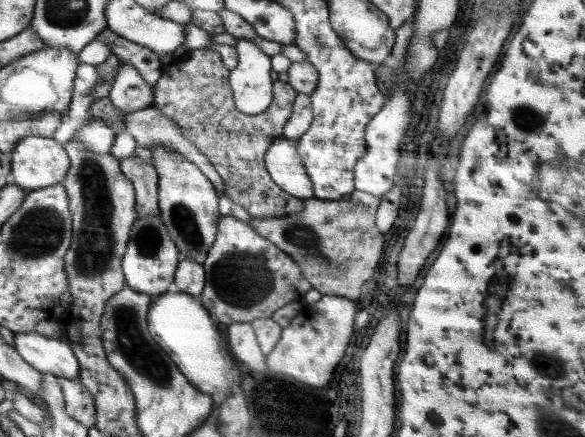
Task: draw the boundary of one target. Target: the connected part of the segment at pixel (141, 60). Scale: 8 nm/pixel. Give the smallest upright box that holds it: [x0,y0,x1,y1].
[96,27,164,86]

